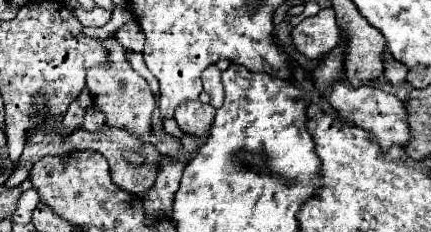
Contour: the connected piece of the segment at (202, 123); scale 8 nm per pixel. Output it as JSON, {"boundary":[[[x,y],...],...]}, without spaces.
{"boundary":[[[191,101],[191,103],[181,103],[175,109],[175,121],[181,127],[181,131],[191,133],[195,137],[201,137],[205,131],[209,131],[213,117],[215,117],[215,107],[203,105],[201,101]]]}

